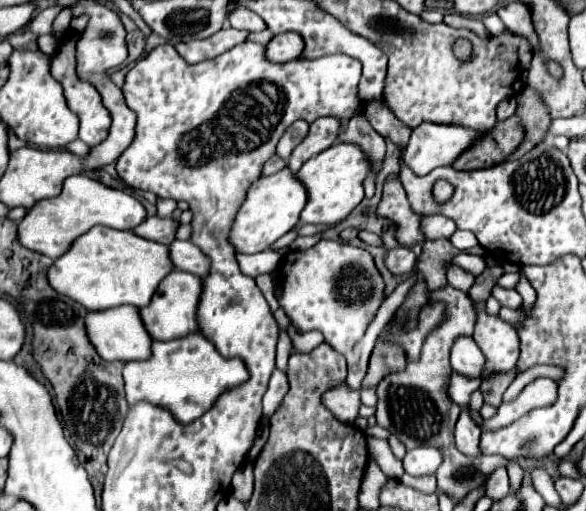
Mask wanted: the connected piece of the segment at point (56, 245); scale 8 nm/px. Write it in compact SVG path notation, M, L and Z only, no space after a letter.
M73 175L65 179L63 191L57 197L39 201L33 209L29 209L25 219L19 223L19 237L25 247L57 259L73 245L77 237L95 225L105 225L111 229L135 229L141 221L145 221L145 217L145 207L125 191L111 189L87 175Z

